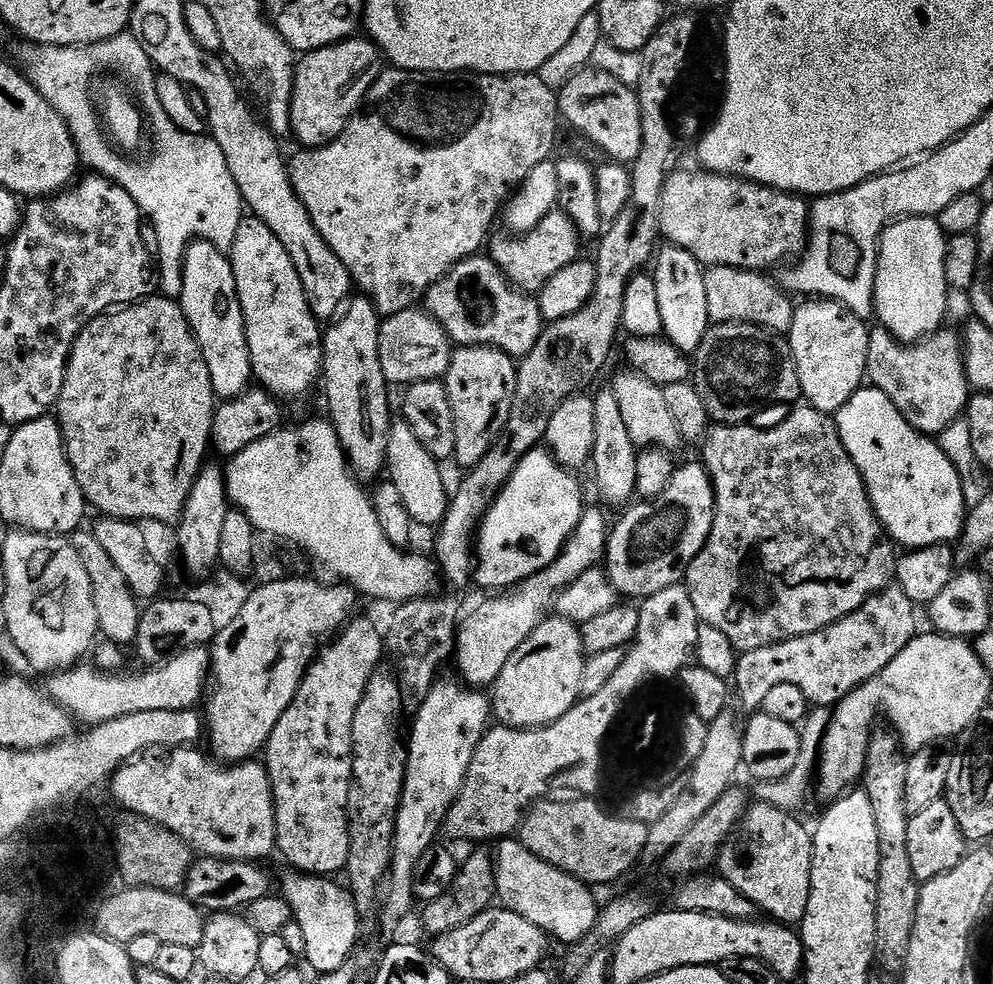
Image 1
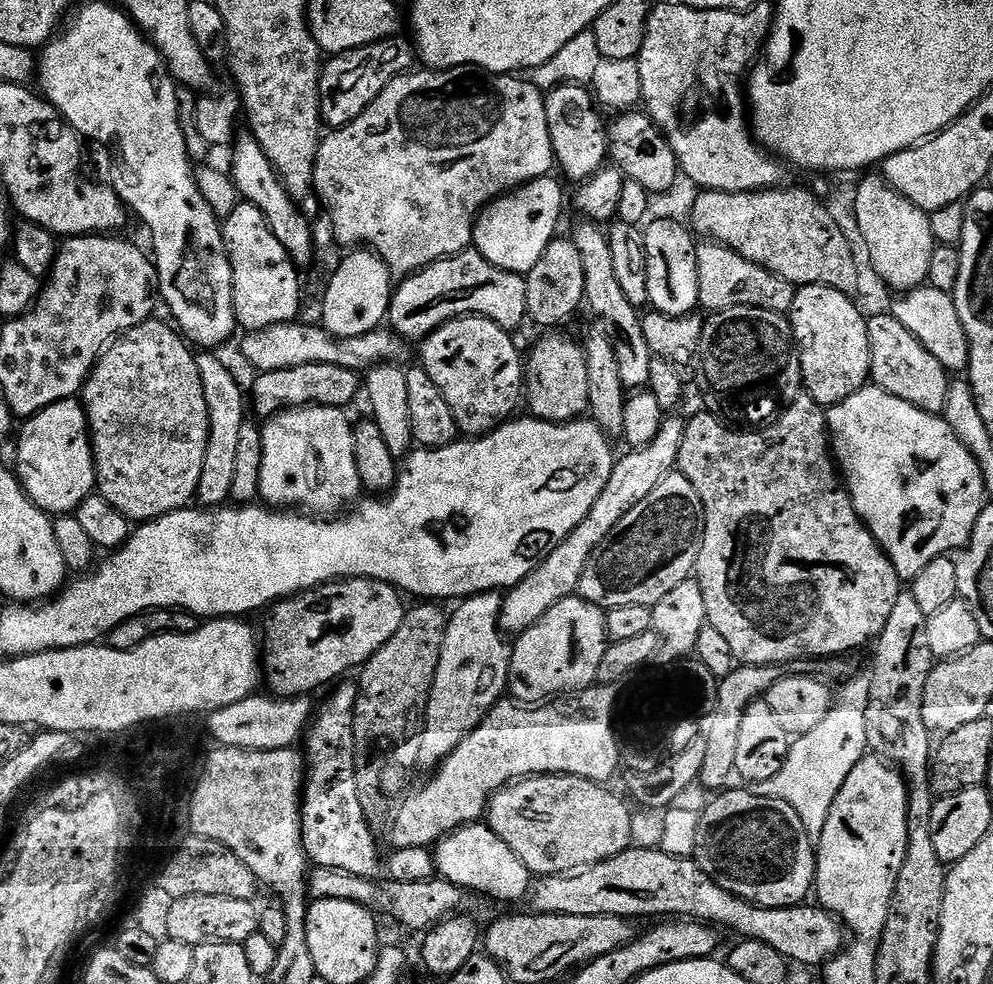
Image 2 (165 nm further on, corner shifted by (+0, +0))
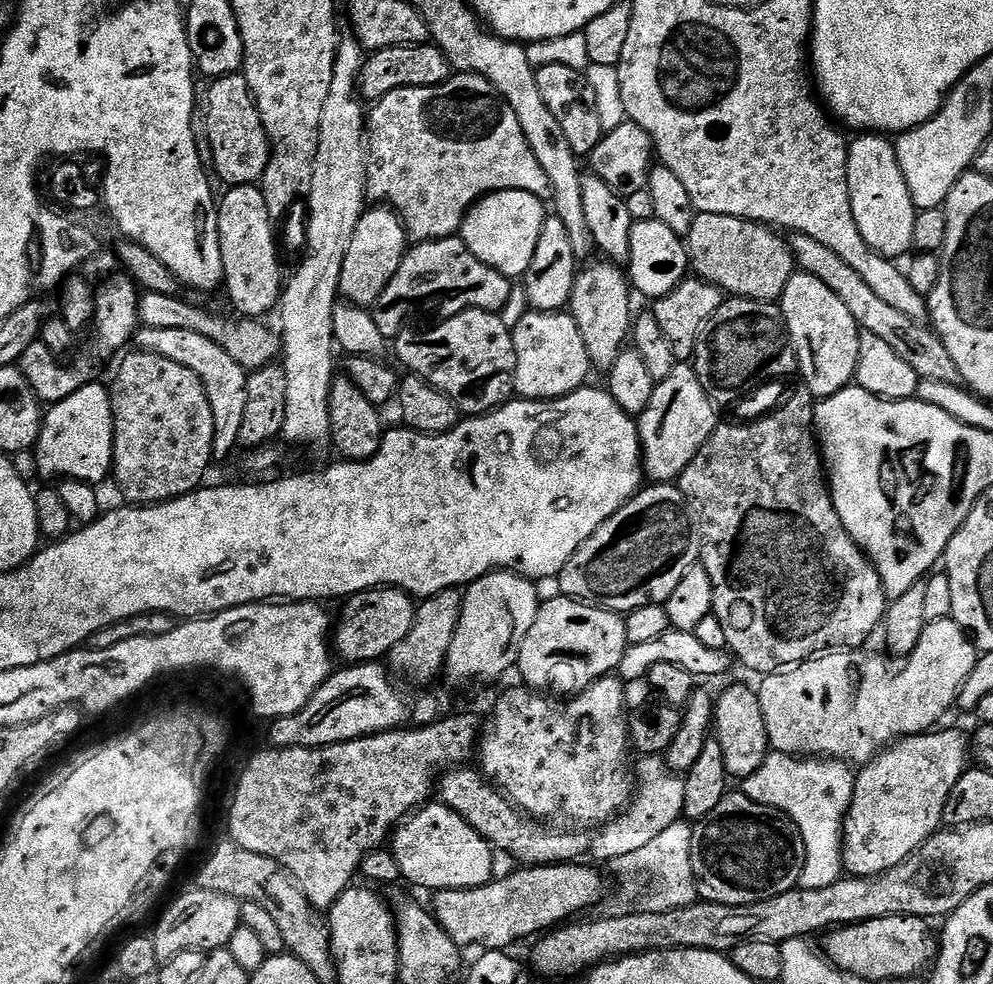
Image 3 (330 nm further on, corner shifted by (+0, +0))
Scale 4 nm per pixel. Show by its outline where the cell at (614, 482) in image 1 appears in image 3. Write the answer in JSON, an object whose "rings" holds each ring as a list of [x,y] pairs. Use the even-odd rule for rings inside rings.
{"rings":[[[607,262],[589,263],[576,273],[574,290],[570,301],[570,314],[582,334],[589,365],[600,374],[606,374],[618,362],[618,354],[625,351],[634,323],[632,312],[633,289],[623,267]]]}

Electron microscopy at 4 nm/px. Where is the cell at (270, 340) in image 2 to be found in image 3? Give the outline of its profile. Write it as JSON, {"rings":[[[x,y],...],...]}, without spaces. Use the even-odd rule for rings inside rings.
{"rings":[[[144,292],[139,297],[139,323],[145,328],[154,330],[194,330],[194,334],[202,334],[202,338],[210,338],[210,342],[222,346],[222,350],[226,350],[226,354],[230,354],[230,358],[234,358],[234,362],[238,362],[238,366],[242,366],[246,370],[266,366],[281,355],[281,337],[277,333],[275,336],[259,319],[219,320],[212,313],[203,312],[196,305],[180,299],[179,295],[167,296],[166,294]]]}

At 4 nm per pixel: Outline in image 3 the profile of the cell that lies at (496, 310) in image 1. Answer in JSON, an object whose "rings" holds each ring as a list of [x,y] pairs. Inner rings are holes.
{"rings":[[[459,235],[447,236],[409,247],[398,266],[398,274],[390,278],[386,290],[382,290],[378,302],[372,305],[370,311],[384,337],[395,338],[405,331],[407,324],[404,323],[408,316],[423,308],[440,308],[448,304],[447,311],[452,314],[463,312],[465,308],[498,314],[502,306],[506,306],[506,298],[510,298],[513,287],[509,277],[474,258]]]}

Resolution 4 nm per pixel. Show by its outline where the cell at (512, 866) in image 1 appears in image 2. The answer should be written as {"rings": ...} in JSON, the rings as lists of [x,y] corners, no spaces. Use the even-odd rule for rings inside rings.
{"rings":[[[484,822],[467,824],[444,837],[435,845],[434,855],[436,871],[443,879],[470,892],[472,890],[484,896],[493,896],[496,900],[521,901],[527,897],[534,879],[526,866],[522,866],[514,850],[510,850],[510,846],[506,846],[506,842],[502,842],[502,838],[498,838],[498,834],[494,834],[494,830]]]}

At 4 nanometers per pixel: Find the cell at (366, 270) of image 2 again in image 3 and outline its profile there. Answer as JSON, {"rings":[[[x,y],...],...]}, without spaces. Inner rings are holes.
{"rings":[[[387,206],[369,207],[361,216],[358,226],[354,226],[354,234],[342,262],[340,296],[358,308],[371,309],[378,302],[382,290],[386,290],[390,278],[398,274],[398,266],[409,247],[408,232],[399,215]]]}

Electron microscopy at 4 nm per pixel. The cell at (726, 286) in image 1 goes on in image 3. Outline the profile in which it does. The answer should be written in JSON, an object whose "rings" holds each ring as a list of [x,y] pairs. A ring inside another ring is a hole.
{"rings":[[[699,213],[693,219],[690,230],[686,233],[688,263],[691,271],[699,279],[713,284],[715,288],[732,298],[742,300],[762,300],[765,302],[779,301],[780,295],[786,290],[786,282],[790,282],[798,265],[792,257],[792,249],[786,240],[782,240],[777,231],[767,224],[758,224],[755,220],[734,218],[730,214]]]}

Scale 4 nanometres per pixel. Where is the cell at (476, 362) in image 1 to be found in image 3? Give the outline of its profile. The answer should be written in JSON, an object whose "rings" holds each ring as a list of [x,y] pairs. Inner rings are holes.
{"rings":[[[465,308],[463,312],[449,315],[447,318],[449,320],[444,320],[425,332],[401,332],[394,340],[396,356],[408,367],[407,371],[411,375],[421,376],[427,384],[446,394],[446,398],[450,398],[456,409],[465,417],[487,416],[513,399],[516,391],[516,355],[512,329],[506,326],[506,322],[502,322],[497,313],[477,308]]]}

